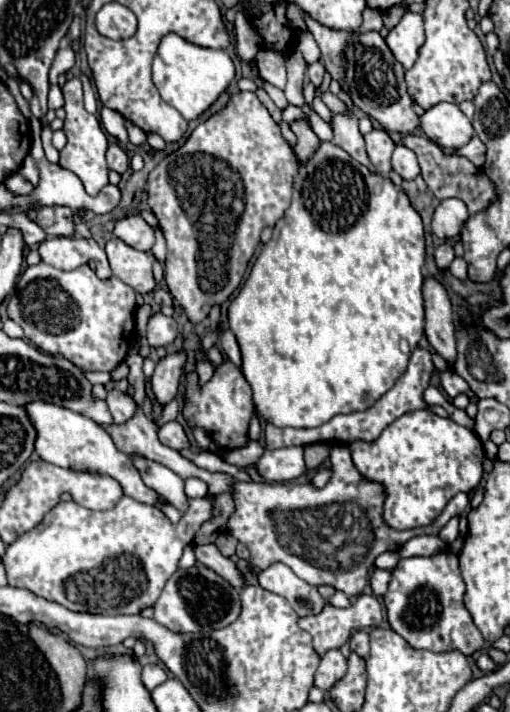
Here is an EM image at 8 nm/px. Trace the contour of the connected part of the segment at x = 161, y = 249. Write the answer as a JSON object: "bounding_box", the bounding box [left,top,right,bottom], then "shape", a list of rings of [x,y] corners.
{"bounding_box":[151,227,165,263],"shape":[[[153,227],[153,231],[155,231],[155,245],[153,245],[151,253],[157,257],[157,261],[163,263],[163,259],[165,259],[165,239],[163,239],[163,233],[159,231],[159,227]]]}

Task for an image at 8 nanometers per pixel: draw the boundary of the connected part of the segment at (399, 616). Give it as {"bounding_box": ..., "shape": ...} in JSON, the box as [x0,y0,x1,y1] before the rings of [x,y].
{"bounding_box":[383,551,485,655],"shape":[[[443,551],[431,557],[401,559],[391,571],[391,583],[383,595],[387,607],[387,619],[393,631],[397,631],[411,647],[427,651],[461,651],[473,655],[485,643],[483,635],[471,621],[469,611],[463,605],[465,583],[459,573],[457,555]]]}

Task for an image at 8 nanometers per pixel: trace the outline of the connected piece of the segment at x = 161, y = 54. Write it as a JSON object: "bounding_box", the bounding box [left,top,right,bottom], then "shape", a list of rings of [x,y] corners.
{"bounding_box":[153,33,235,121],"shape":[[[167,33],[153,59],[153,83],[165,103],[175,107],[187,121],[197,119],[235,77],[235,65],[223,49],[207,49],[183,41],[177,33]]]}

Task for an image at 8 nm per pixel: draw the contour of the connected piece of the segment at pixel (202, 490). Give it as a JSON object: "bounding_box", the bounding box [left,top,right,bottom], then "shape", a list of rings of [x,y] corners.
{"bounding_box":[185,479,207,499],"shape":[[[187,479],[185,481],[185,493],[189,499],[195,499],[195,497],[207,497],[207,485],[201,481],[201,479]]]}

